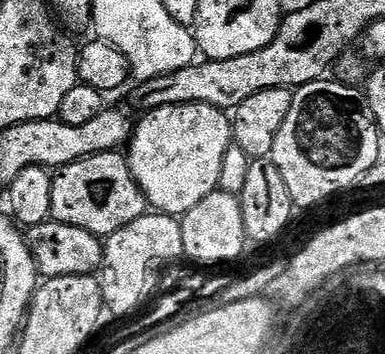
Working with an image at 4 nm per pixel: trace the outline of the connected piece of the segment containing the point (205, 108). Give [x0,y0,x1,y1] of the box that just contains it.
[127,104,233,216]

